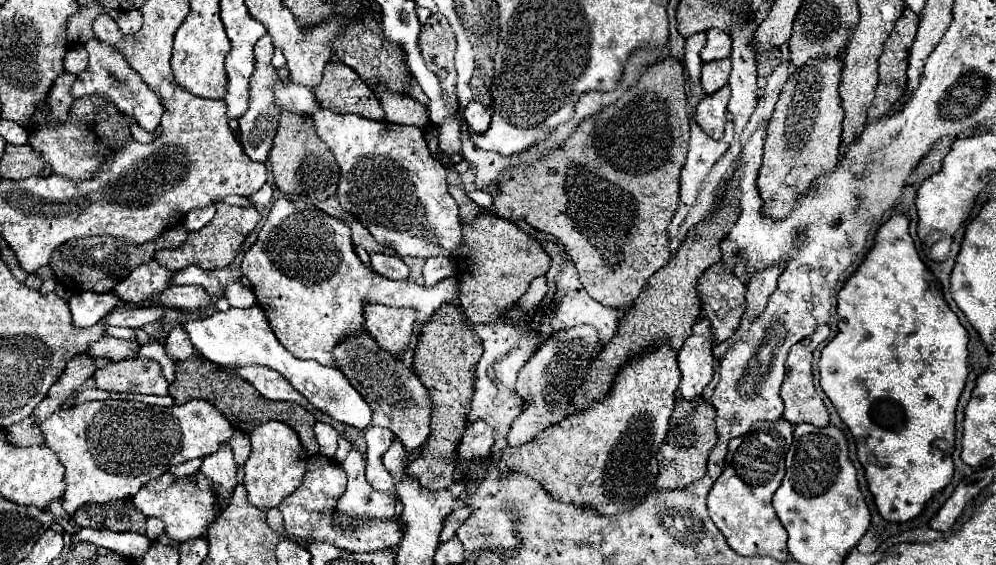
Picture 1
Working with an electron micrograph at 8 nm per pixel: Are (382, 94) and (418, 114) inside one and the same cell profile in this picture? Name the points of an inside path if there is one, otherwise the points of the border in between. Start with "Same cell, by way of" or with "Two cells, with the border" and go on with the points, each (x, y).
Same cell, by way of (401, 110)

